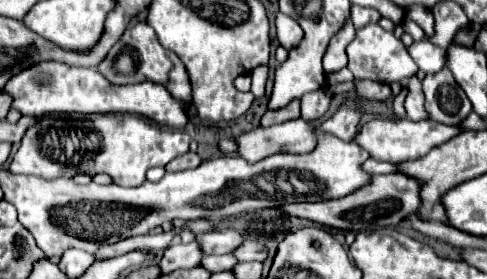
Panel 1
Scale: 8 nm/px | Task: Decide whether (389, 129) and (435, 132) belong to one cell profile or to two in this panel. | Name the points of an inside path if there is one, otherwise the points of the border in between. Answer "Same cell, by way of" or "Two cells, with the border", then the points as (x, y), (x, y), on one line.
Same cell, by way of (421, 142)

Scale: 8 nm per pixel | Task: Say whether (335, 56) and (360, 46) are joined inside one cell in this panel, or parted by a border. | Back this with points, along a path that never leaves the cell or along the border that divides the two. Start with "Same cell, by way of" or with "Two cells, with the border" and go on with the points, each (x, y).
Two cells, with the border (348, 67), (348, 59), (345, 49), (348, 47), (349, 41), (352, 41), (354, 39), (355, 29)

